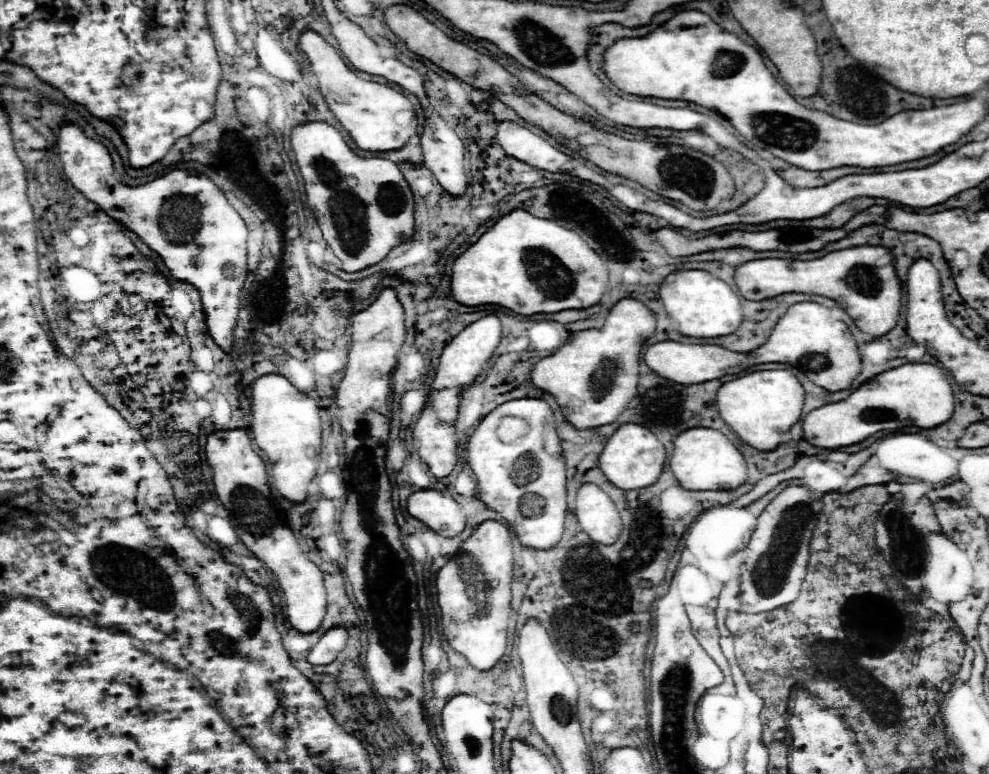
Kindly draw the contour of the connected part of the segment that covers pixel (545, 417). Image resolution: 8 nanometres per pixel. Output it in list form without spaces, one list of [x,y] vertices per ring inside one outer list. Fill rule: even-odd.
[[[513,399],[493,409],[487,417],[481,419],[475,433],[469,437],[467,461],[477,477],[477,485],[481,489],[481,501],[487,507],[495,509],[515,529],[519,541],[525,547],[551,549],[553,545],[559,543],[567,515],[567,489],[565,489],[567,477],[565,477],[565,457],[561,441],[555,431],[553,411],[545,399]]]

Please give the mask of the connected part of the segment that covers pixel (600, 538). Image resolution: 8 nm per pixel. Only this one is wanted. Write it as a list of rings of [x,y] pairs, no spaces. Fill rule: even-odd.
[[[585,483],[577,491],[577,511],[581,529],[597,543],[613,545],[621,533],[621,519],[617,521],[617,507],[611,497],[593,483]]]

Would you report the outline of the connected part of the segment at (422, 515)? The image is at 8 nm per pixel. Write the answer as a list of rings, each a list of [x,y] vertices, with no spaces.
[[[415,491],[407,499],[407,511],[443,537],[455,537],[465,529],[465,515],[447,491]]]

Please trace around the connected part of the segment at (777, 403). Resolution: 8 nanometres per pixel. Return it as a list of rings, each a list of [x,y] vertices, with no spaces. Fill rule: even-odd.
[[[789,369],[755,371],[723,383],[717,393],[717,407],[723,421],[739,435],[741,441],[759,451],[773,451],[781,445],[781,435],[801,419],[803,399],[803,385]]]

